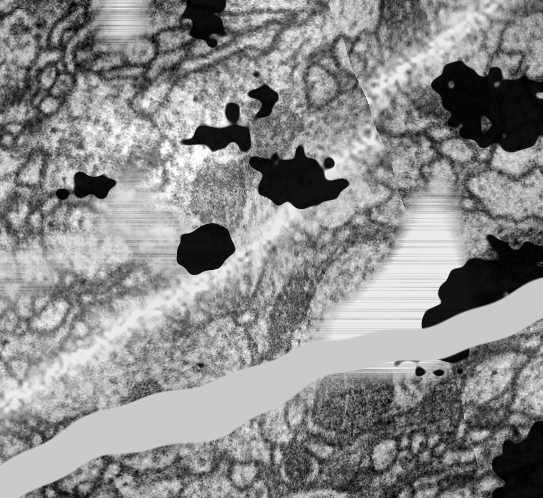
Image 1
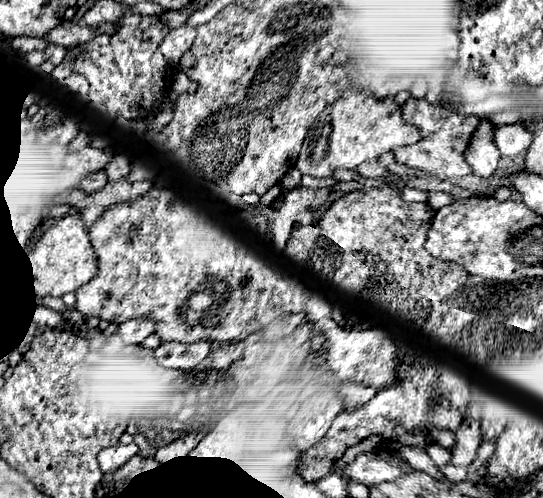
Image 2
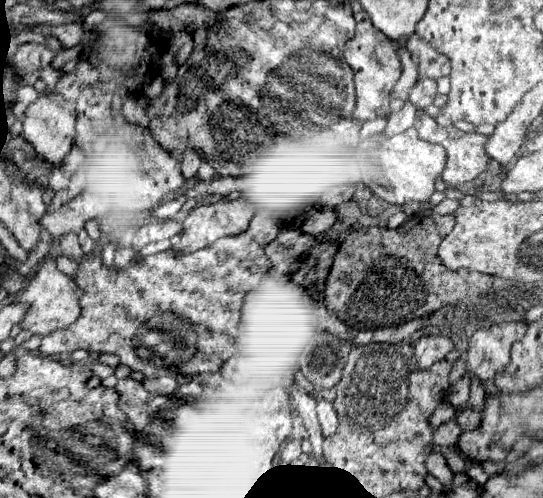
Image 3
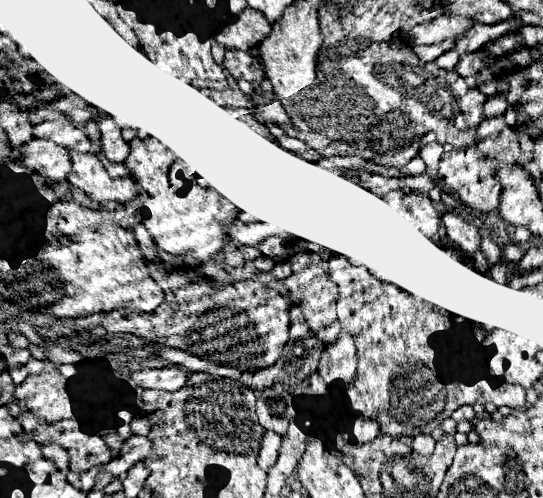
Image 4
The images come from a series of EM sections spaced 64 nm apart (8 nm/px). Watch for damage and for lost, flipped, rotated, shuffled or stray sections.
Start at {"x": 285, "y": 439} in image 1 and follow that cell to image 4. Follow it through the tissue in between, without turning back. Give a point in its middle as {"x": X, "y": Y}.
{"x": 341, "y": 364}

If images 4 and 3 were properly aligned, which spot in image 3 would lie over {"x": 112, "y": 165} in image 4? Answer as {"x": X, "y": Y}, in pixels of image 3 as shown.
{"x": 502, "y": 162}

